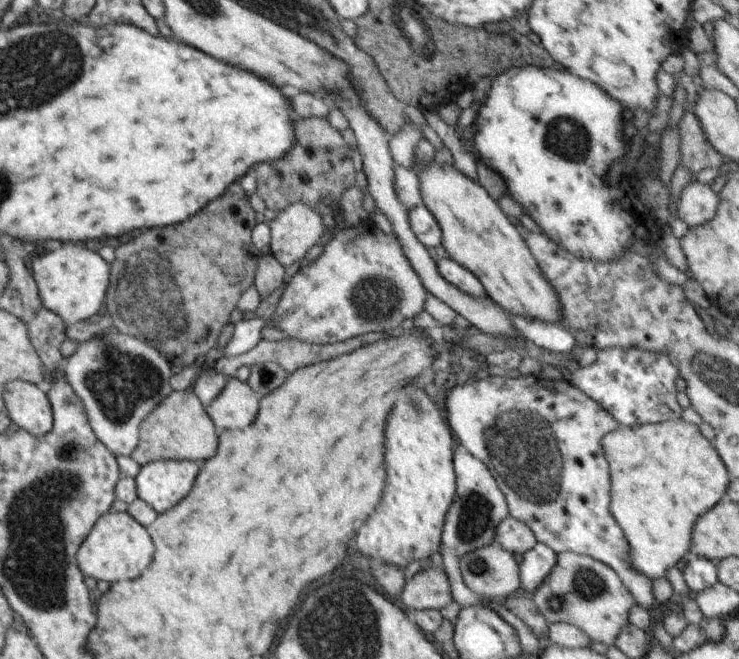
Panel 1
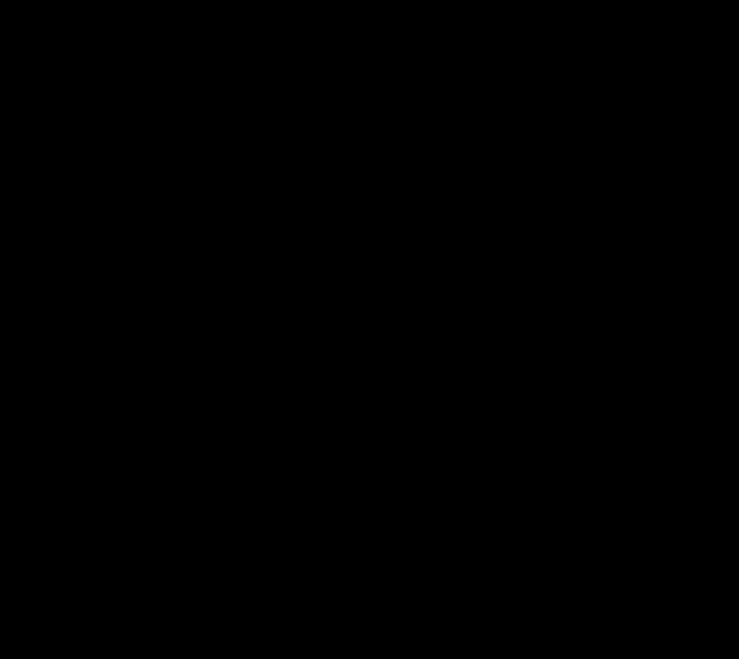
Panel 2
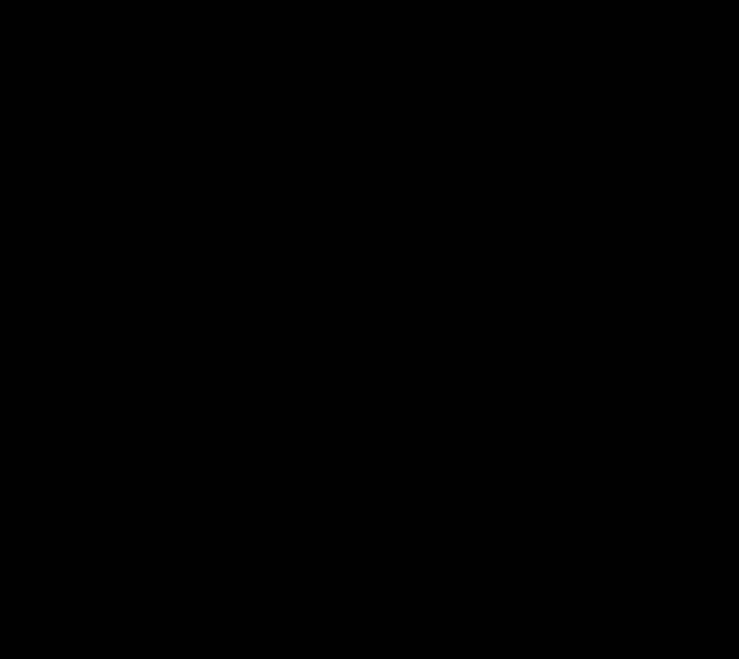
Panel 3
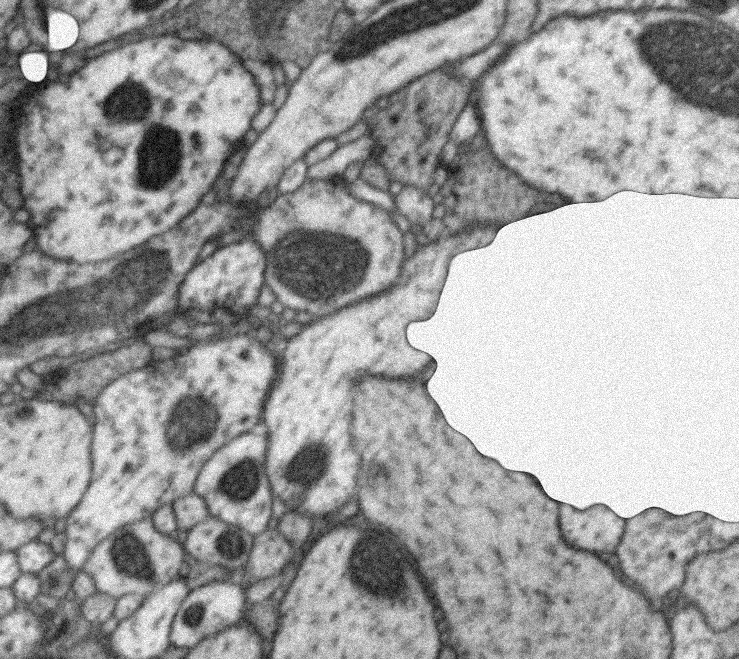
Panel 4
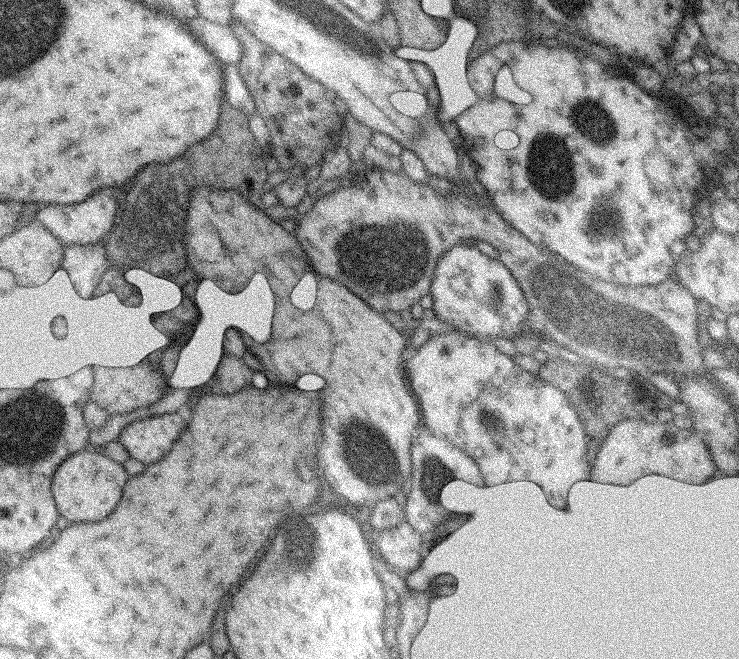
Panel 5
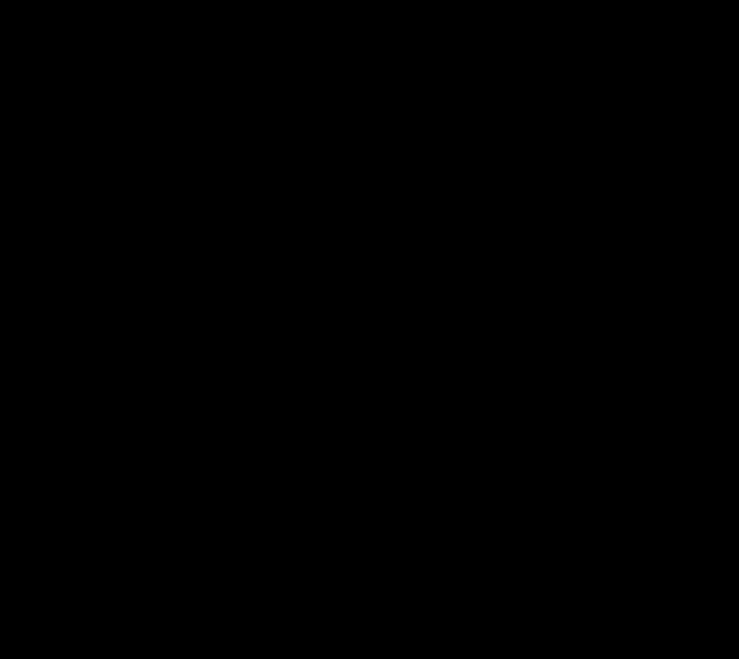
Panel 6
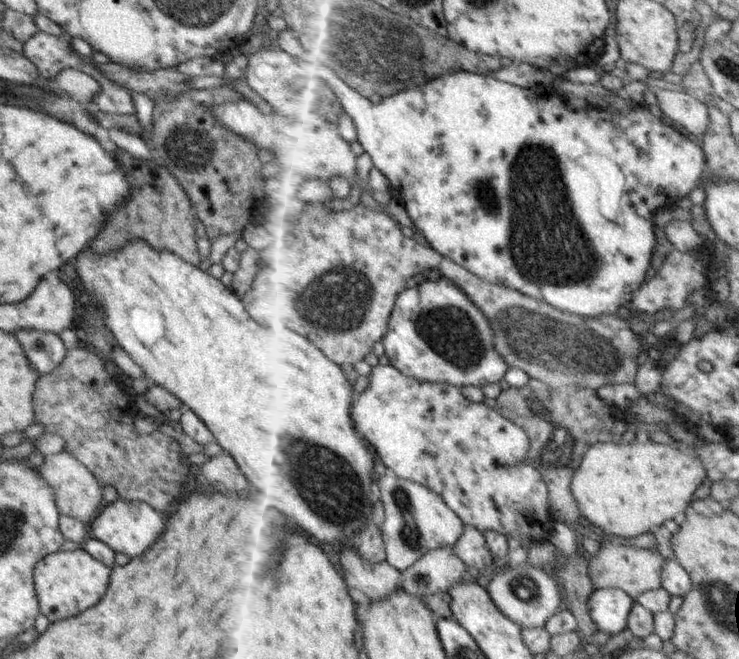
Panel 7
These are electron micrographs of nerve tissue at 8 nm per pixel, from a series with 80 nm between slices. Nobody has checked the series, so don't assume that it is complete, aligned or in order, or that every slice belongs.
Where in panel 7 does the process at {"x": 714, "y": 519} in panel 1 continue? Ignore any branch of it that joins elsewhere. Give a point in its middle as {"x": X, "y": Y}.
{"x": 635, "y": 570}

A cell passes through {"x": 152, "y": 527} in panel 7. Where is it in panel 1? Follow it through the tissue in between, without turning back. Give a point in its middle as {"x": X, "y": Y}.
{"x": 162, "y": 484}

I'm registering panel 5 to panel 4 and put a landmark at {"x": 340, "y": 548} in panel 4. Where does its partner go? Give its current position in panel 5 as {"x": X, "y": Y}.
{"x": 336, "y": 541}

